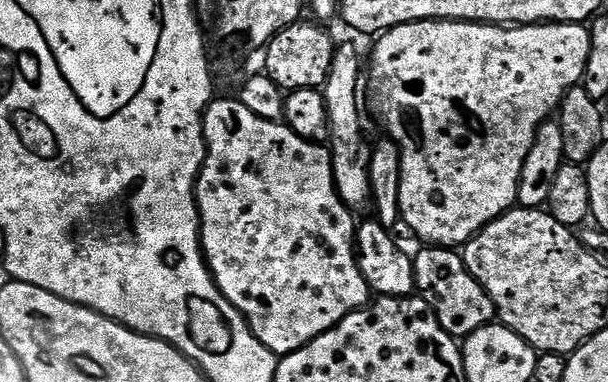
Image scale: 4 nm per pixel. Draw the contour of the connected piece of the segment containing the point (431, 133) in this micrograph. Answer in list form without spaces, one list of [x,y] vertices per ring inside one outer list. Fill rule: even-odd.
[[[425,19],[419,23],[405,23],[384,31],[377,36],[374,56],[368,59],[368,83],[370,79],[370,99],[380,122],[386,126],[385,134],[393,139],[400,149],[400,209],[401,222],[414,230],[423,244],[432,247],[458,249],[473,235],[479,235],[489,223],[496,221],[505,211],[511,210],[518,201],[520,173],[524,161],[538,136],[538,130],[559,110],[562,99],[573,87],[582,82],[582,74],[588,65],[590,52],[589,26],[580,23],[528,23],[525,25],[495,25],[492,23],[455,23],[452,19]]]

